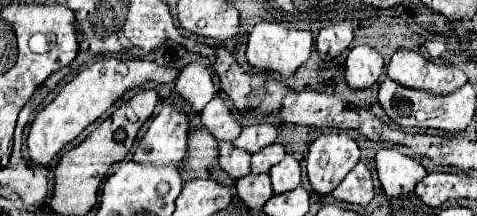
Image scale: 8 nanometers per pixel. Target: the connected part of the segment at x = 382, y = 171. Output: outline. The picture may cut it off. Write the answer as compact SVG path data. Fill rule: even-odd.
M382 147L376 151L376 173L388 197L414 191L414 185L426 175L426 169L414 159L400 153L396 147Z

